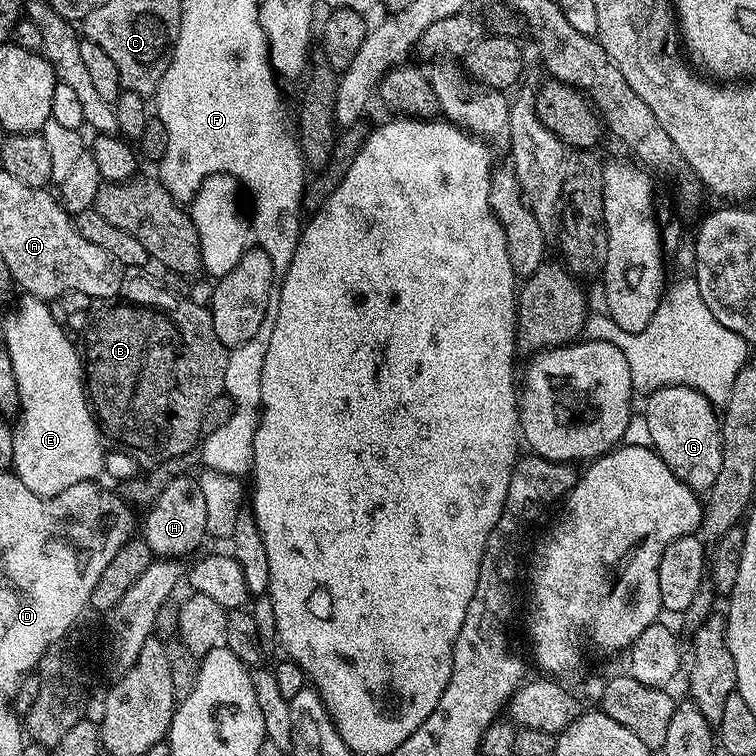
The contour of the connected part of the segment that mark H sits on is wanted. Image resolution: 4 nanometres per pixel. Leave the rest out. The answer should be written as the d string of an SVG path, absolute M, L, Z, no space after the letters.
M195 475L175 476L170 486L166 486L162 494L158 494L147 512L148 517L142 520L142 524L148 529L142 532L142 539L150 546L153 557L185 558L184 556L190 555L206 539L205 495L202 494L202 486Z

